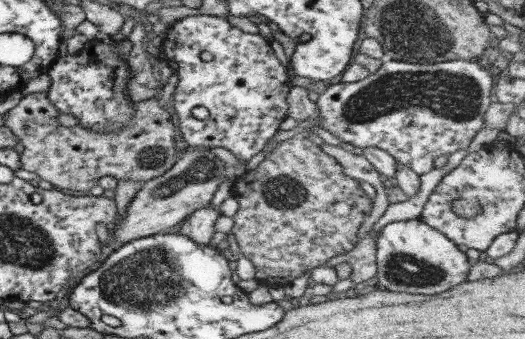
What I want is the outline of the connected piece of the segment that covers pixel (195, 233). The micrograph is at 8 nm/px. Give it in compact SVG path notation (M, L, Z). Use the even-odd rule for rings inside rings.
M207 203L202 209L194 210L183 221L180 232L187 238L191 238L195 244L209 246L210 241L215 234L215 220L220 216L213 206L213 203Z

